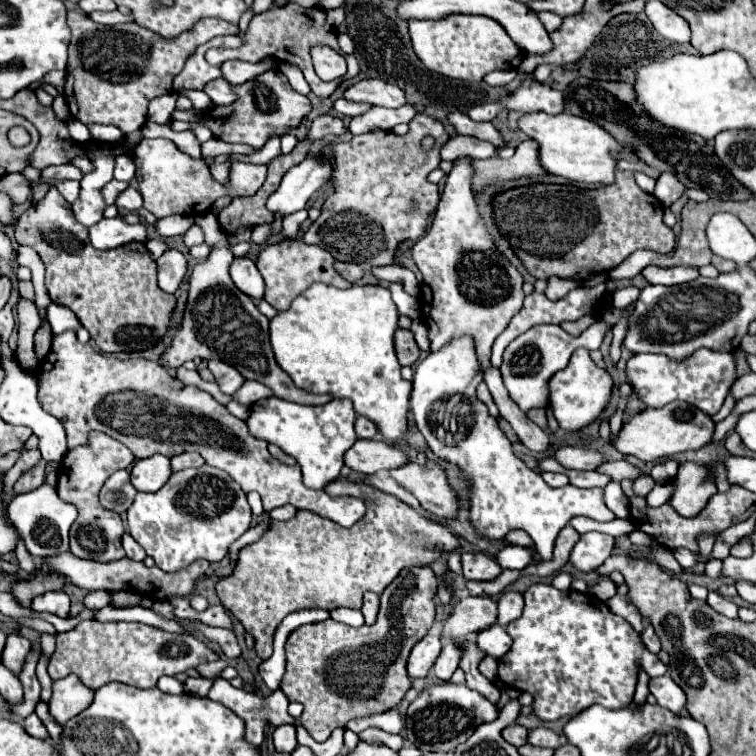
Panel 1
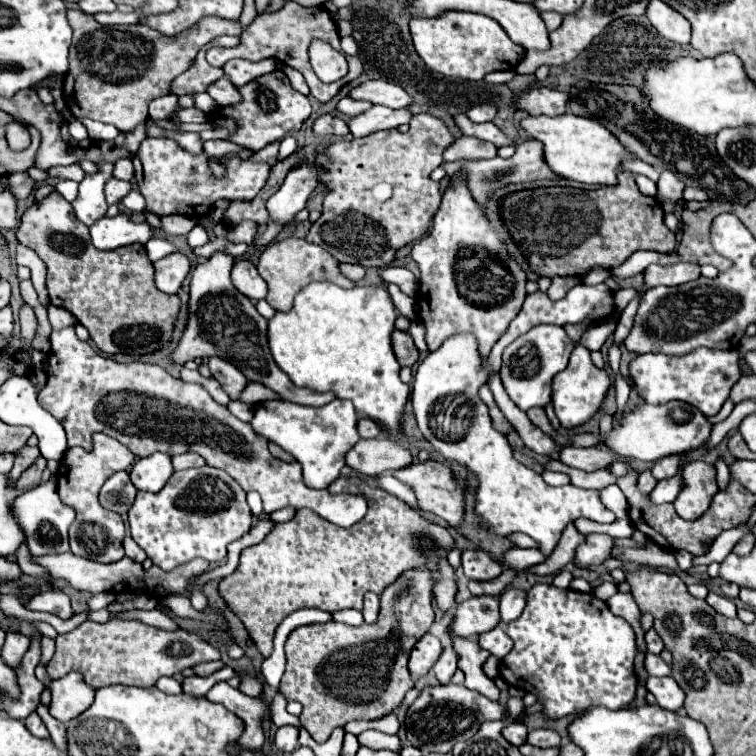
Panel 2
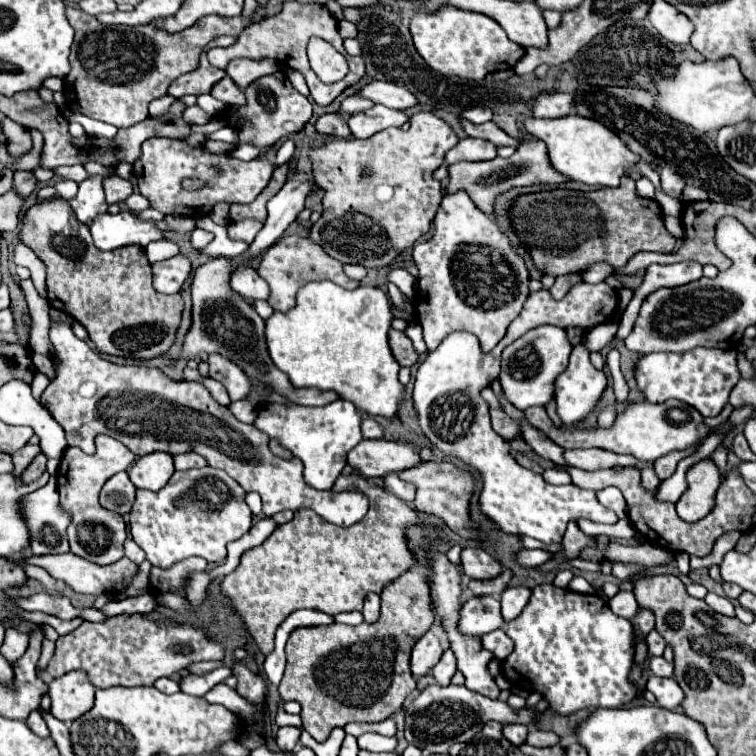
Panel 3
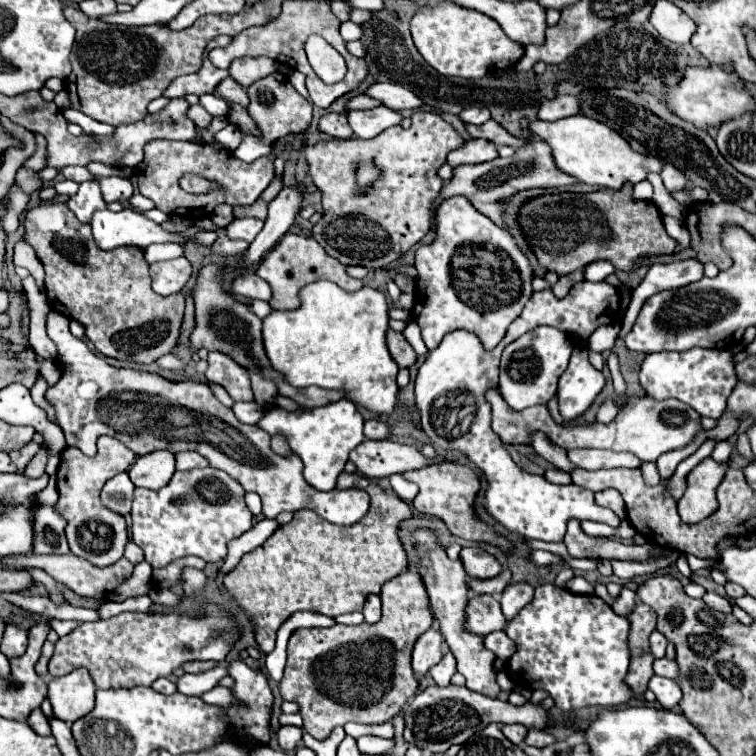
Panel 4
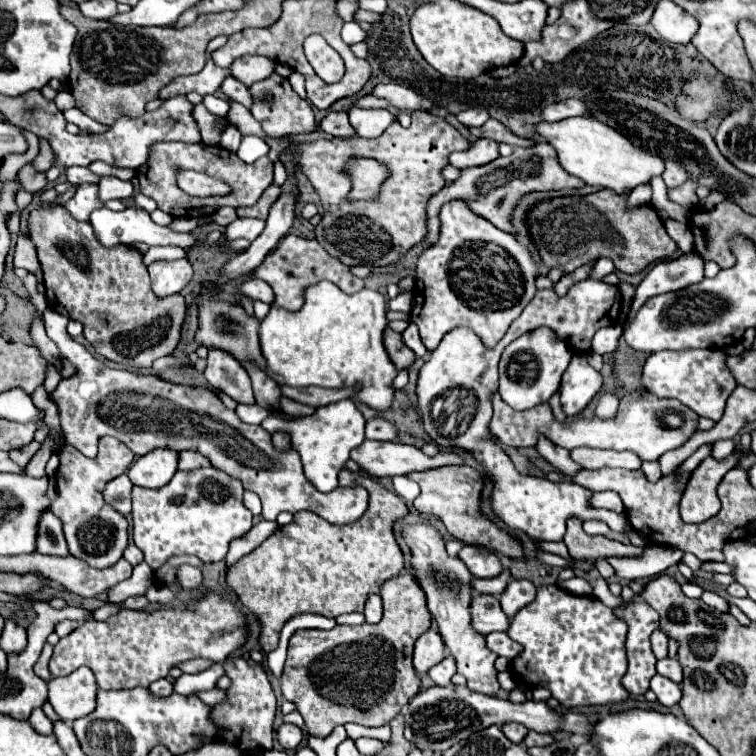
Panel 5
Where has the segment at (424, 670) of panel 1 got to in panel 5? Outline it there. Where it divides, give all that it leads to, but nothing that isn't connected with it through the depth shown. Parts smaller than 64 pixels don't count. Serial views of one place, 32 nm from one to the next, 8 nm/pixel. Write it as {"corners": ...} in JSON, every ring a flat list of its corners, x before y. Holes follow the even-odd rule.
{"corners":[[424,632,416,640,414,648,414,670,416,674,426,674,432,666,446,658,446,648,438,632]]}

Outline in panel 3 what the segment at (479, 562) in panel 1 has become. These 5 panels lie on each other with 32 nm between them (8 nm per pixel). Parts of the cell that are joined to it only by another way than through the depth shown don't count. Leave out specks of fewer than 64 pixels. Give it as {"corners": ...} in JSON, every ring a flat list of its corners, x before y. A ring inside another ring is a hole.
{"corners":[[464,548,462,550,462,570,468,578,474,580,490,580,502,574,502,564,494,560,482,548]]}

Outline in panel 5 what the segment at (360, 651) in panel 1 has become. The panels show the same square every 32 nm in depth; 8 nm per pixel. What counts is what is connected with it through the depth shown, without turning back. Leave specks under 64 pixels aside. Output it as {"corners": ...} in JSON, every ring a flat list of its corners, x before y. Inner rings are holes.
{"corners":[[404,572,396,578,386,580,380,596,384,602,384,616,378,624,360,624,356,628,338,624,332,630,298,630,292,634,280,684,284,698,294,702,298,712,302,714,306,732,310,736,326,738,336,726,348,722,362,726,388,724,400,712,400,708,420,690,420,678,416,676,412,666,412,650,416,638,424,634,432,624,432,616,426,606,426,594,414,574]]}

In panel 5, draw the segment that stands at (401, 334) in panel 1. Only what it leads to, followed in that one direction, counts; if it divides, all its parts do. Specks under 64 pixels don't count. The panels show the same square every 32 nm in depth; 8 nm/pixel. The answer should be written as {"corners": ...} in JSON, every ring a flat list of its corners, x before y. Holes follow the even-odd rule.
{"corners":[[386,328,386,334,384,334,384,346,386,346,386,350,388,350,390,360,396,364,398,370,410,368,410,366,414,364,416,356,414,356,414,352,404,344,404,340,402,340,402,336,400,336,398,332]]}

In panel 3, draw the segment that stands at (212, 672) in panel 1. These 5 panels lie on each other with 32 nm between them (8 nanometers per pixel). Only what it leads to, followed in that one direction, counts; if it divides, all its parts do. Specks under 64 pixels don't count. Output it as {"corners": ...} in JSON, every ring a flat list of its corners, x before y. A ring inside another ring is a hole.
{"corners":[[198,662,198,664,194,664,194,666,188,666,188,670,190,670,192,674,202,676,202,674,212,672,214,668,220,668,220,666,222,666,222,662]]}

